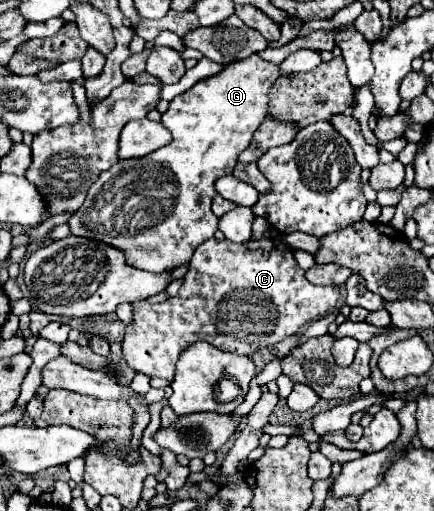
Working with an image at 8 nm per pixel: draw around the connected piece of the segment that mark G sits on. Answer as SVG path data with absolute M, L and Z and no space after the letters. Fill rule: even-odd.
M254 53L248 59L234 61L218 75L202 79L186 93L178 95L162 115L162 125L174 137L172 143L138 161L118 161L108 171L104 171L90 187L82 207L68 219L70 233L76 237L102 241L122 251L126 265L136 269L164 273L188 263L196 247L212 239L218 229L218 217L210 209L212 197L216 195L214 183L222 175L232 175L238 155L250 145L254 131L266 119L268 89L270 83L278 79L278 75L278 65L272 65Z

